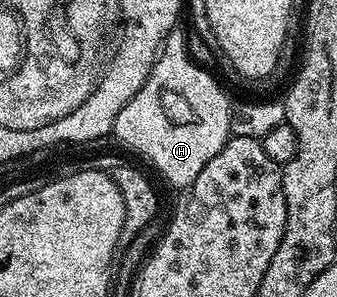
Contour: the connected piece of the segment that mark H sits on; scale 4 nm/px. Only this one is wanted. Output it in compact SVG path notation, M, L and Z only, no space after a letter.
M181 30L170 32L163 48L153 64L149 81L119 110L112 135L117 136L123 147L142 156L167 183L184 190L229 141L231 100L225 97L220 82L185 53Z

